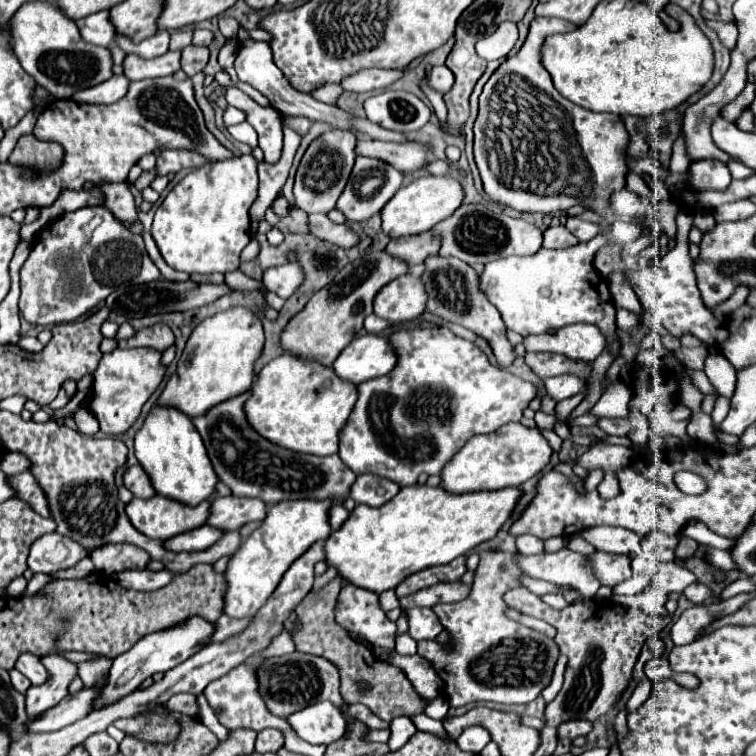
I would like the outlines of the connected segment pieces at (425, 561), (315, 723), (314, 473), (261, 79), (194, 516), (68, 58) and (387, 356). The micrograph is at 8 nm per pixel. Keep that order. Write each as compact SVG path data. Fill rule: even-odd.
M426 485L402 487L394 495L394 499L390 499L382 507L374 509L370 505L356 505L350 517L342 523L342 527L328 537L324 547L326 563L330 567L336 567L338 575L356 587L374 593L396 589L398 583L402 583L412 573L418 573L434 565L446 565L454 561L454 557L466 555L486 539L494 539L494 535L508 519L510 511L514 509L518 497L520 497L518 487L500 489L500 491L476 491L466 495L450 495L442 487L426 487Z
M316 703L288 717L288 723L308 743L324 743L340 739L346 733L346 717L334 703Z
M248 393L238 395L234 399L228 399L226 403L220 403L216 407L212 407L204 417L192 419L194 427L198 429L204 447L208 451L208 457L212 459L214 471L218 475L220 481L224 481L230 489L232 495L236 497L256 497L262 499L264 503L280 503L284 499L330 499L330 501L344 501L350 495L350 487L354 485L356 473L352 473L340 459L338 455L328 455L328 457L314 457L314 455L302 455L302 453L294 453L294 451L286 451L280 449L278 445L272 445L270 441L266 441L264 437L260 437L248 423L242 411L244 401L248 399Z
M248 39L240 45L238 49L238 55L236 55L236 63L234 63L234 69L238 73L238 79L252 85L256 91L260 91L264 97L268 97L270 105L282 113L290 113L290 115L304 115L312 121L328 121L332 127L338 127L338 129L350 129L350 127L356 127L368 135L372 135L374 139L380 139L380 141L406 141L402 137L402 133L392 133L392 131L386 131L374 123L370 123L368 119L358 119L358 117L352 117L348 115L346 111L334 107L334 105L326 105L326 103L320 103L316 99L312 99L310 95L290 87L290 81L282 75L282 71L278 71L276 63L272 61L272 51L270 51L270 45L264 43L264 41L254 41L254 39Z
M166 497L132 499L126 505L126 515L130 523L150 539L170 539L184 531L202 527L208 517L210 503L200 503L196 507L186 507Z
M24 3L10 19L10 33L14 39L14 55L18 57L24 71L56 99L68 99L76 89L94 87L112 77L112 59L108 49L82 43L80 51L76 23L52 3Z
M366 333L356 337L336 359L336 375L354 385L390 373L396 365L396 353L384 335Z

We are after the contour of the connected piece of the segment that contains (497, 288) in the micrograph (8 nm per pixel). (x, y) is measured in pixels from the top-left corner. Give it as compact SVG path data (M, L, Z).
M616 221L612 223L612 227L606 227L606 231L598 233L594 239L586 241L586 243L578 243L574 247L568 249L540 249L538 255L530 255L530 257L510 257L510 259L498 259L494 263L486 263L482 275L480 275L480 287L482 291L488 295L490 303L496 305L496 309L502 313L504 325L520 335L530 335L530 333L546 333L550 329L560 329L572 323L590 323L596 325L602 335L606 337L606 349L593 362L594 375L588 387L588 395L576 407L576 409L566 419L566 424L570 419L575 419L580 415L584 415L598 402L602 395L602 379L608 368L614 361L612 351L608 349L614 343L614 335L616 335L616 311L612 307L612 295L610 295L610 287L604 279L600 279L598 271L594 271L592 260L594 254L608 243L608 235L622 235L622 229L628 229L624 221Z

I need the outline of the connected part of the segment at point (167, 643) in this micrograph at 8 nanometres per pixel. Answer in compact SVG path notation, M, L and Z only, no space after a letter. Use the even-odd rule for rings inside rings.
M192 617L192 619L188 619L186 623L182 623L182 625L178 625L178 627L172 627L172 629L168 629L168 631L158 631L158 633L146 635L146 637L140 639L130 651L118 655L118 657L114 659L114 665L112 665L112 669L110 669L110 675L108 675L106 683L100 687L98 695L96 695L94 701L92 701L92 709L108 707L110 703L116 703L118 699L122 699L122 695L134 693L134 691L138 689L138 685L140 685L144 679L152 677L154 673L158 673L158 671L166 673L166 671L170 671L172 667L180 665L182 661L186 661L190 655L198 653L198 651L208 643L212 631L214 631L214 625L206 623L204 619Z

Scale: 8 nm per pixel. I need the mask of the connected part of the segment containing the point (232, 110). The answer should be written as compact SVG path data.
M228 107L228 109L226 109L226 113L224 113L224 123L226 123L226 127L236 125L236 123L242 123L242 121L244 121L244 113L242 113L240 109L236 109L236 107Z

